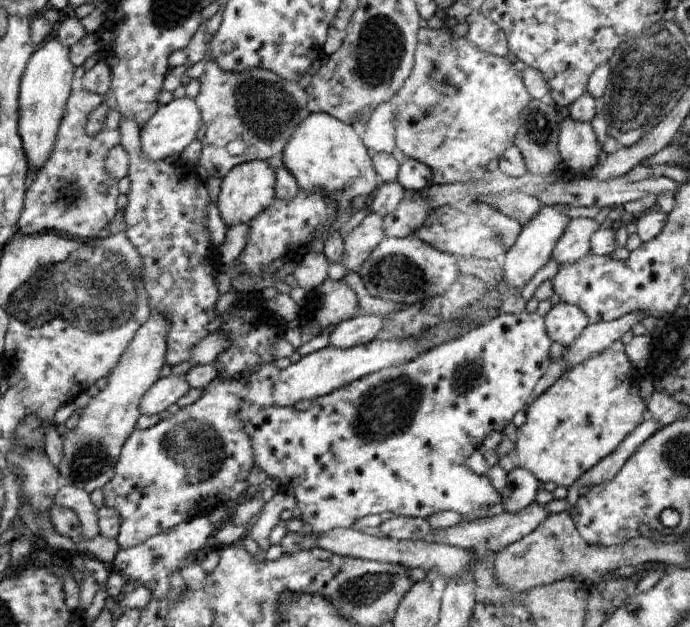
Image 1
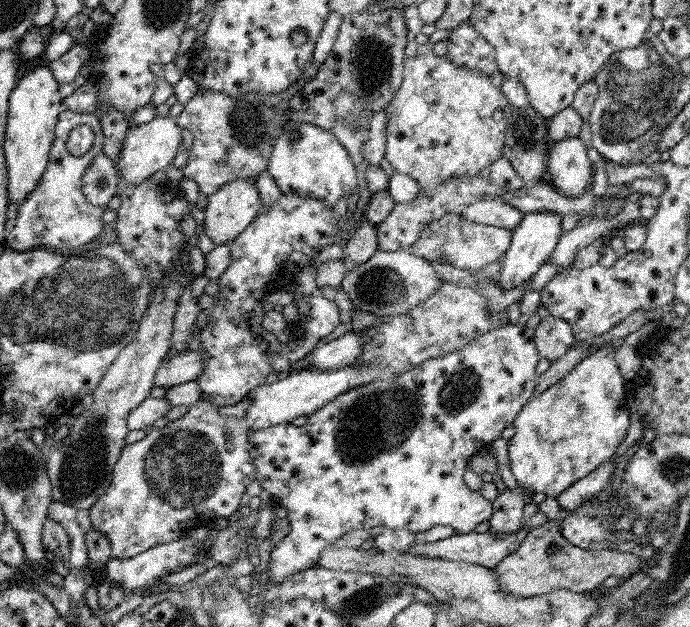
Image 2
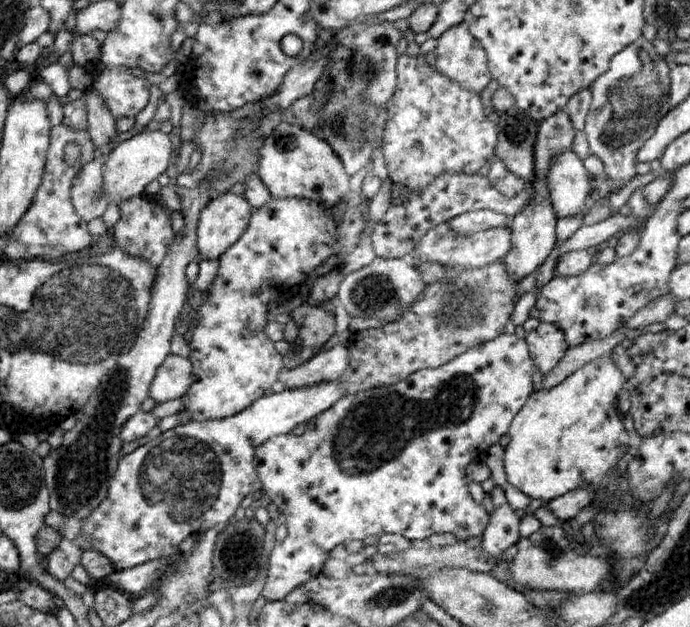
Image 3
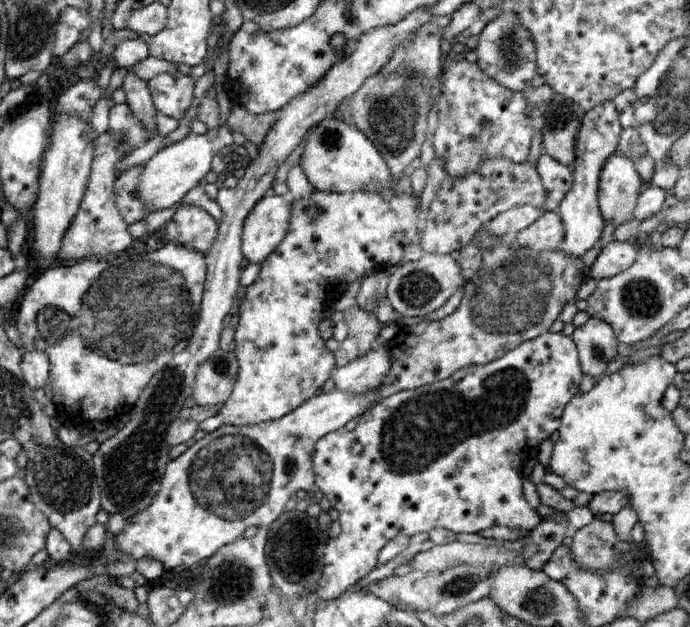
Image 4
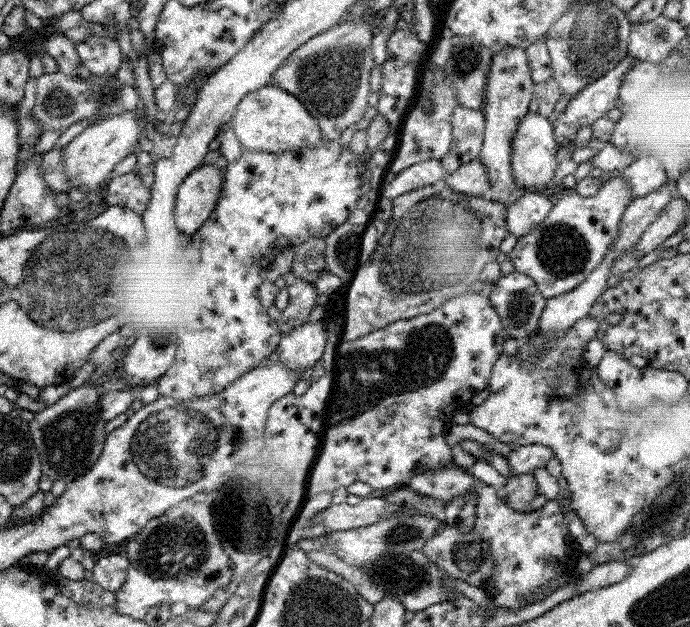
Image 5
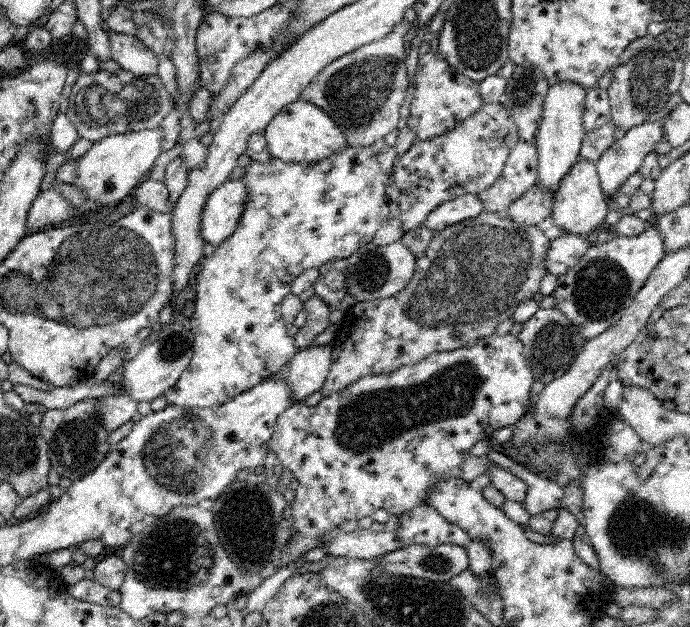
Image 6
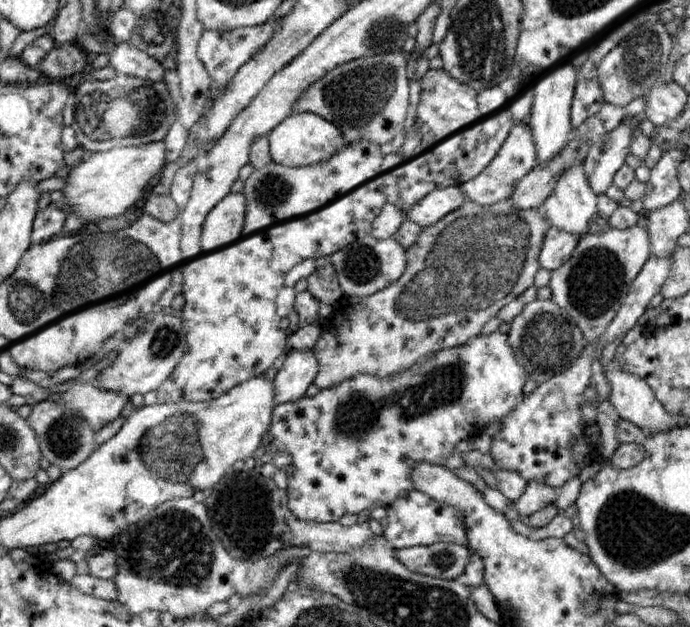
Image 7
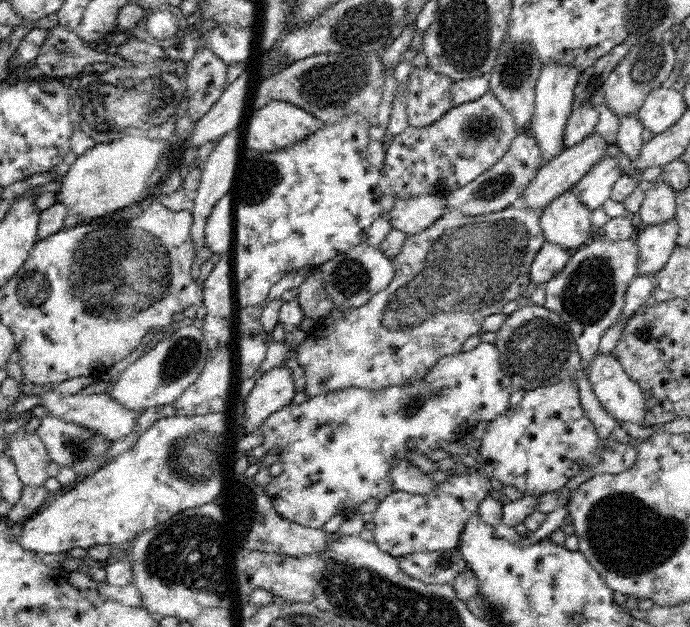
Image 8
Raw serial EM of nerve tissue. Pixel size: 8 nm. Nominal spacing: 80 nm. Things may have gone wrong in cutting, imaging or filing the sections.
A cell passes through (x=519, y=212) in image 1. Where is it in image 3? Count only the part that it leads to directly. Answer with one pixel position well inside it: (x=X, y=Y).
(x=477, y=221)

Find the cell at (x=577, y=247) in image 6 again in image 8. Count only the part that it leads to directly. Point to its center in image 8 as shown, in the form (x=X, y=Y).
(x=550, y=261)

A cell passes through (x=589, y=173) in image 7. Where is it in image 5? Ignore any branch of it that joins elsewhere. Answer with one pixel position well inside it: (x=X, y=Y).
(x=597, y=100)

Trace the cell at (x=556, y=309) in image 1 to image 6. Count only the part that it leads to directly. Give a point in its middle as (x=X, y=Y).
(x=550, y=341)

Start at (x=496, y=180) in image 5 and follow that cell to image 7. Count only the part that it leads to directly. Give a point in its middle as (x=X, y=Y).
(x=556, y=82)

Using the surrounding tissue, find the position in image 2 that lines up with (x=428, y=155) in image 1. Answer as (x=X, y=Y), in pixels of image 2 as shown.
(x=417, y=168)

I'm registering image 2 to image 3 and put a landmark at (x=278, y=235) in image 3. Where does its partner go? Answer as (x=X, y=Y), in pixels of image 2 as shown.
(x=282, y=227)

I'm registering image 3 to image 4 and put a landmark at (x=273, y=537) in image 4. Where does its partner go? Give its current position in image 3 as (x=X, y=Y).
(x=220, y=539)

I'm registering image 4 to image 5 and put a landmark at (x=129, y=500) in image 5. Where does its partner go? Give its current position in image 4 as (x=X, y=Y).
(x=183, y=531)

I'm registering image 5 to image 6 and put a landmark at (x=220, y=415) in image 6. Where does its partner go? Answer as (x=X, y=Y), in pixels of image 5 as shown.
(x=210, y=407)

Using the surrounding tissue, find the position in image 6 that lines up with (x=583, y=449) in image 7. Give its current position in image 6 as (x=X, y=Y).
(x=585, y=453)

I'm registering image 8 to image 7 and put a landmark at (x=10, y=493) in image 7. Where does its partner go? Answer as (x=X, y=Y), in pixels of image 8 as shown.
(x=26, y=502)

